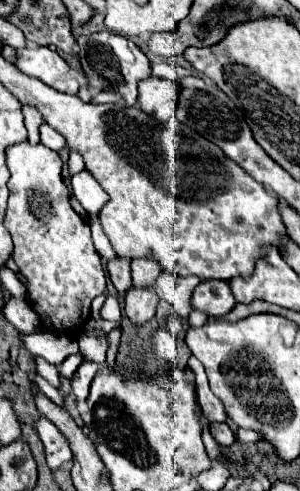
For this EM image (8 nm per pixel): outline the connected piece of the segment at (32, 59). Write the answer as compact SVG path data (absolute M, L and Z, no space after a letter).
M48 46L42 48L24 48L16 50L18 62L16 68L24 74L42 80L50 88L66 94L78 94L80 82L76 78L70 78L70 66L64 58L60 58L58 52L50 50Z

